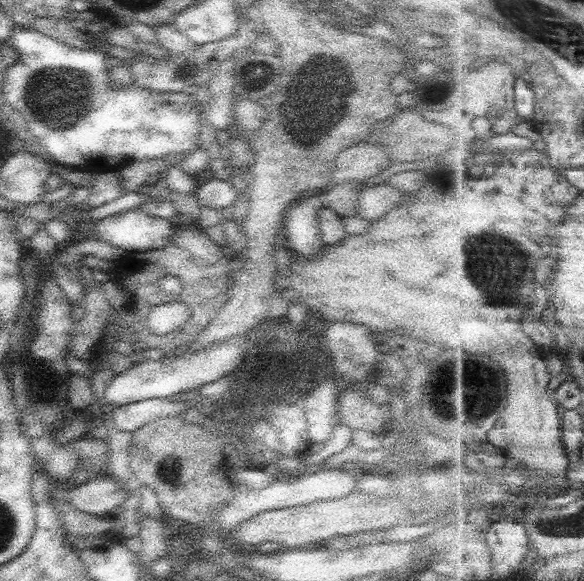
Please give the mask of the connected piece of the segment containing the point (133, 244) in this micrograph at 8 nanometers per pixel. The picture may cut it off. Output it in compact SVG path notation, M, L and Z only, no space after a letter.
M138 208L109 215L109 218L101 219L94 225L94 237L97 240L105 241L111 246L121 247L127 253L162 249L170 243L171 234L174 231L171 220L151 217L151 215L147 215L147 211L139 211Z

